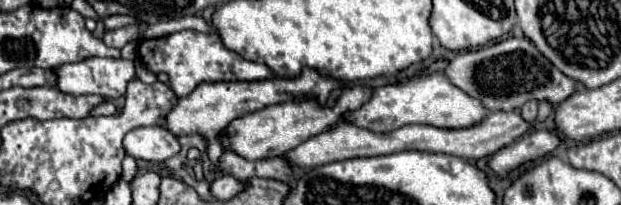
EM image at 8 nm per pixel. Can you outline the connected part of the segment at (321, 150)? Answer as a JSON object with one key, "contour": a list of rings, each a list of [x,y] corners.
{"contour":[[[490,112],[482,122],[470,126],[470,128],[434,128],[434,126],[428,126],[428,124],[408,124],[408,126],[402,126],[398,130],[392,130],[392,132],[384,132],[384,134],[376,134],[376,132],[370,132],[370,130],[362,130],[350,122],[340,122],[336,124],[334,128],[318,134],[318,136],[312,136],[310,140],[302,142],[298,148],[292,148],[290,152],[282,154],[284,160],[290,160],[290,164],[294,166],[300,166],[300,168],[312,168],[312,166],[320,166],[320,164],[328,164],[328,162],[336,162],[336,160],[348,160],[348,158],[362,158],[362,156],[384,156],[384,154],[394,154],[394,152],[402,152],[402,150],[422,150],[422,152],[444,152],[444,154],[454,154],[454,156],[460,156],[460,158],[466,158],[466,160],[478,160],[478,158],[486,158],[486,156],[492,156],[496,150],[512,144],[516,138],[520,138],[530,126],[534,124],[526,124],[520,114],[516,112]]]}

